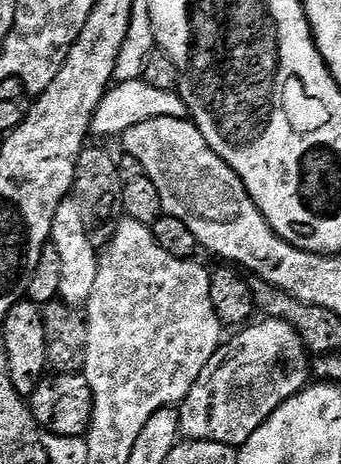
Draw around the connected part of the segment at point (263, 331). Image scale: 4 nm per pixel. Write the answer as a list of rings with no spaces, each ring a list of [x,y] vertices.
[[[264,317],[262,321],[256,321],[242,331],[243,343],[240,344],[239,351],[215,375],[210,375],[211,407],[207,410],[207,422],[201,423],[199,430],[203,433],[200,435],[206,436],[212,442],[224,442],[226,446],[236,448],[246,446],[249,438],[271,419],[274,410],[308,385],[309,354],[299,331],[288,322],[282,322],[280,318]]]

